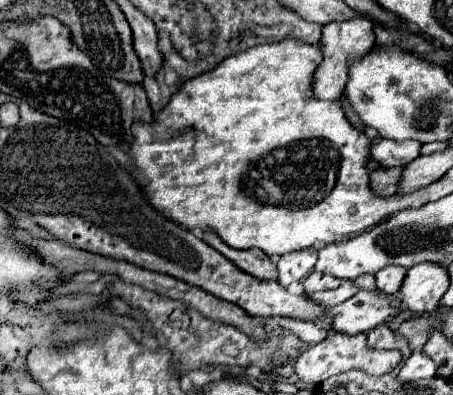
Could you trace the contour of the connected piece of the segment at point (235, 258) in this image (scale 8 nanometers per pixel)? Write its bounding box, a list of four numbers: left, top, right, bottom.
[202,232,278,280]

